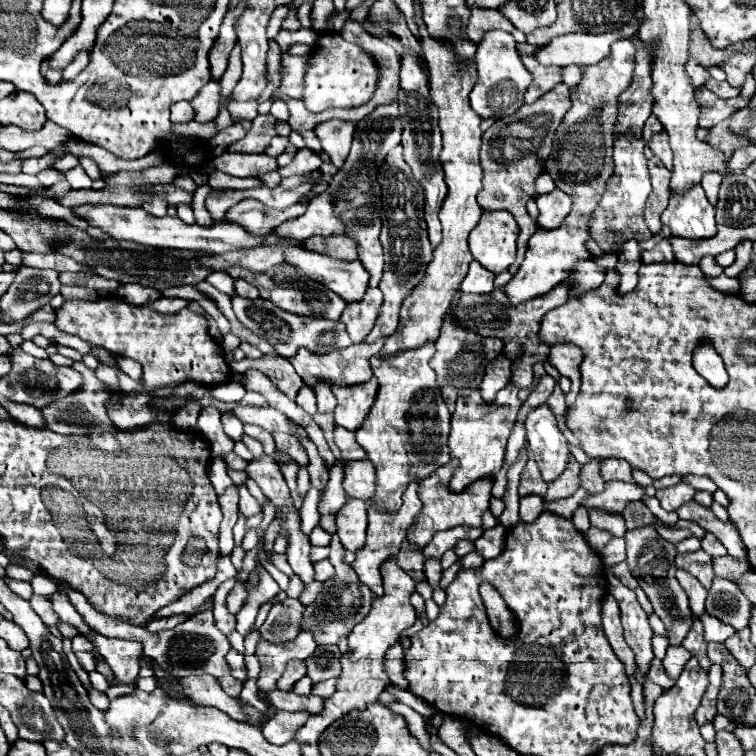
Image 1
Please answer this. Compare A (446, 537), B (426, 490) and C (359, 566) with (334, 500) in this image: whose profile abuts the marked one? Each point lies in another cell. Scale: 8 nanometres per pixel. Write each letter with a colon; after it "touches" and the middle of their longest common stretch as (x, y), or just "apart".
A: apart
B: apart
C: apart

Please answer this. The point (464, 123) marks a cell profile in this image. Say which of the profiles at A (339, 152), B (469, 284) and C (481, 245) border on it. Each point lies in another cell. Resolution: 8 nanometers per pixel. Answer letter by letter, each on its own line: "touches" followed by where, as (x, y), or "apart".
A: apart
B: touches (465, 275)
C: touches (470, 233)

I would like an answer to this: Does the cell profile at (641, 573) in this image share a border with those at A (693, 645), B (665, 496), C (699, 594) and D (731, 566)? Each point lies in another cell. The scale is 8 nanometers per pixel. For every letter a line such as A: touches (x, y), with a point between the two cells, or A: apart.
A: touches (688, 632)
B: apart
C: touches (684, 592)
D: apart

